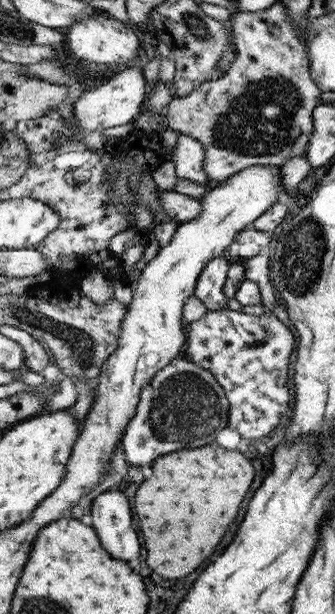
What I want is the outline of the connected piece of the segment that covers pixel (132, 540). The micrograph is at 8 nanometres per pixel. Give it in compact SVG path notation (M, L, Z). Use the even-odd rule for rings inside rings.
M116 488L97 496L90 506L89 513L93 518L92 526L96 531L99 530L99 538L103 538L103 546L107 546L107 550L111 550L113 558L119 558L123 562L131 562L139 556L141 542L139 542L137 532L133 530L133 512L131 512L131 506L123 493Z

